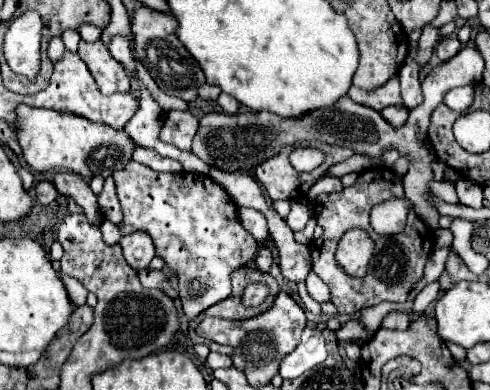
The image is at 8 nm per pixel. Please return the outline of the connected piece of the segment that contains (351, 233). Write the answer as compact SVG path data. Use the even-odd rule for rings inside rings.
M352 228L339 240L335 258L350 276L364 276L372 248L372 238L364 230Z

